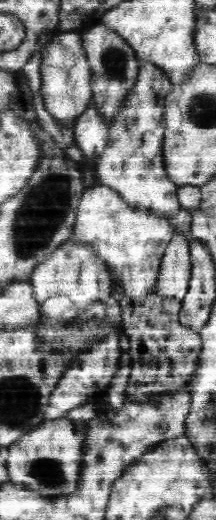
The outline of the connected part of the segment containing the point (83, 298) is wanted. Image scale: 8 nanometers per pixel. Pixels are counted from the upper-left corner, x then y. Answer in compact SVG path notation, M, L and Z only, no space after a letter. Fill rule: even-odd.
M80 243L61 244L50 256L36 264L30 272L28 282L32 288L32 296L42 309L41 322L59 326L62 322L70 322L82 316L92 304L110 297L113 281L105 270L104 263L88 247Z

